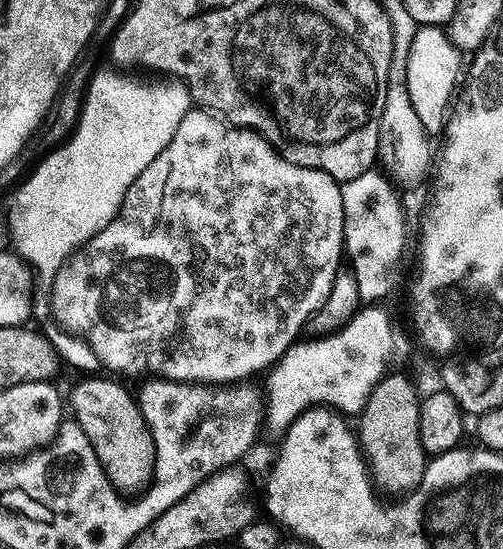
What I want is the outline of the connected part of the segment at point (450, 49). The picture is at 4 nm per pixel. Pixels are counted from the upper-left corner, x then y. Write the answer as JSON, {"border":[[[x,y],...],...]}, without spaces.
{"border":[[[417,27],[414,43],[410,46],[409,62],[406,65],[406,84],[409,87],[410,101],[418,112],[423,126],[432,124],[432,134],[443,133],[444,125],[450,115],[450,105],[453,103],[454,93],[462,80],[460,59],[462,59],[460,49],[452,45],[452,39],[448,37],[448,33],[443,27]]]}

